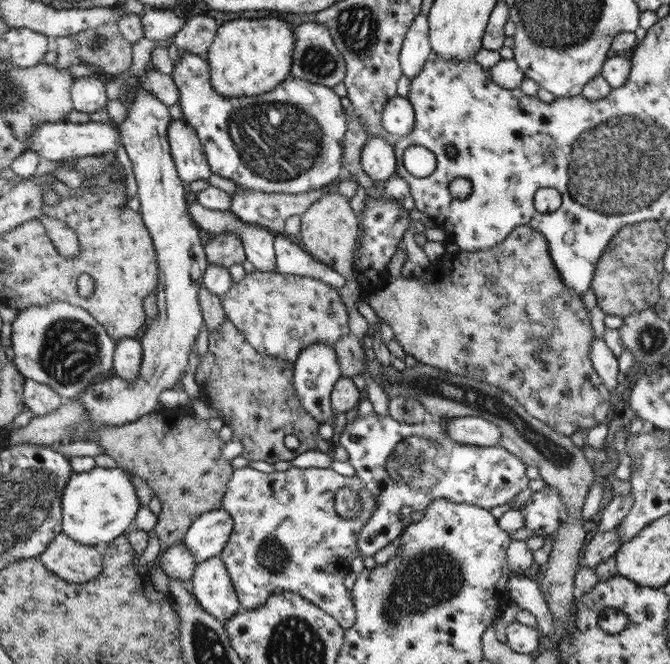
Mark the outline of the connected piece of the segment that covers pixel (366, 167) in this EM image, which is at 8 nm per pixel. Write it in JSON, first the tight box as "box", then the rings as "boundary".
{"box":[360,136,395,181],"boundary":[[[371,136],[361,147],[360,165],[372,181],[384,181],[395,171],[393,147],[385,139]]]}

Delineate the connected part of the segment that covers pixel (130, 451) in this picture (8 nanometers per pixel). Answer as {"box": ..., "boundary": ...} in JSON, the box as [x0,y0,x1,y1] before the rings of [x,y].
{"box":[90,405,233,552],"boundary":[[[159,405],[153,412],[124,426],[98,427],[96,436],[90,441],[103,448],[104,454],[115,461],[117,468],[132,471],[145,480],[151,494],[159,500],[160,512],[156,516],[156,524],[152,530],[157,537],[160,552],[167,546],[181,541],[187,527],[191,526],[199,515],[221,508],[221,497],[233,468],[221,457],[221,448],[225,442],[219,439],[217,432],[207,428],[205,420],[200,421],[197,416],[183,414],[181,409],[165,410]]]}

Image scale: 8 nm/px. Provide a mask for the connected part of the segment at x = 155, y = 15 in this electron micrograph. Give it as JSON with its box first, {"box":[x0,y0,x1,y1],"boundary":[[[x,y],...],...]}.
{"box":[140,8,185,41],"boundary":[[[147,8],[140,14],[142,35],[153,41],[165,41],[181,30],[185,21],[166,8]]]}

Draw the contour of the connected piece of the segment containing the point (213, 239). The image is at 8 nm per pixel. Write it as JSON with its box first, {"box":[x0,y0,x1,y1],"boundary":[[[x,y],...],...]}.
{"box":[203,233,246,268],"boundary":[[[235,233],[207,236],[203,243],[205,264],[213,263],[225,268],[232,264],[240,264],[246,259],[241,239]]]}

